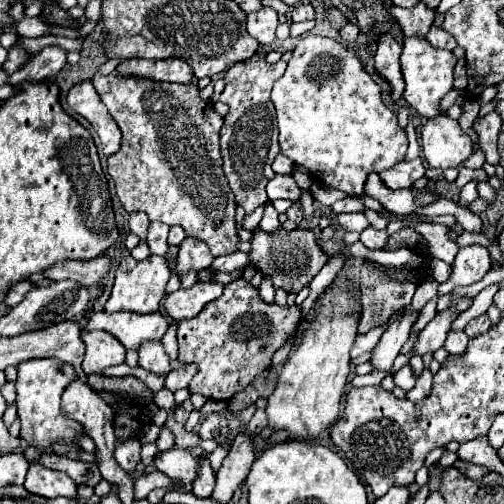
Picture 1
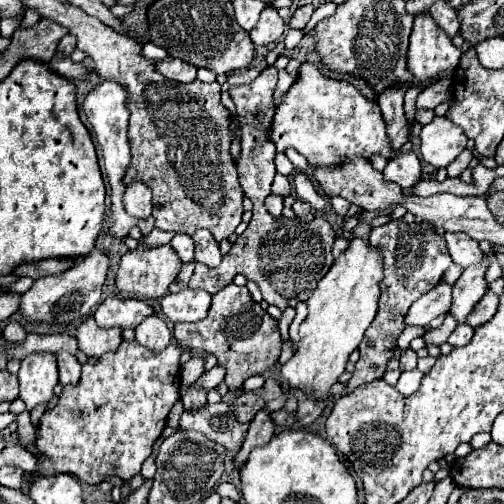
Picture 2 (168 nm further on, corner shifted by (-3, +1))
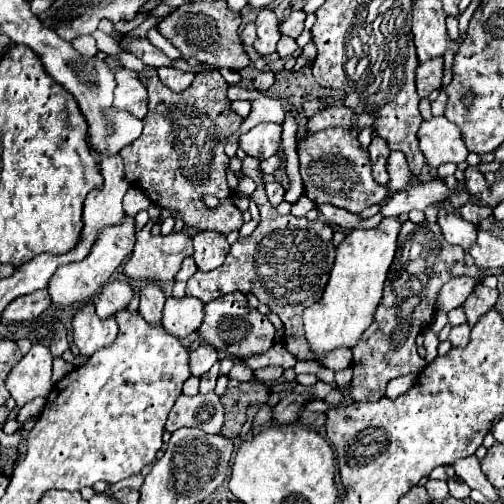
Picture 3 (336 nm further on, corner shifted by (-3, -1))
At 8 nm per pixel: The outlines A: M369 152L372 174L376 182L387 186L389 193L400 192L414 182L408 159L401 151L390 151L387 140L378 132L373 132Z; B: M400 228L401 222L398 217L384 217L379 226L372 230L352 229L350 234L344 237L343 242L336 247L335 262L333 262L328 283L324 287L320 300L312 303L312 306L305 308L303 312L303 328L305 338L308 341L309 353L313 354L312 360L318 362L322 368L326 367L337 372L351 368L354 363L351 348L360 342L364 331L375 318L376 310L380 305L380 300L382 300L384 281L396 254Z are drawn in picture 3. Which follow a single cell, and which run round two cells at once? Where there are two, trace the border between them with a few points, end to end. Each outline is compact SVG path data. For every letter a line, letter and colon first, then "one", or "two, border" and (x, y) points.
A: two, border (391, 151), (387, 158), (386, 166), (388, 174), (387, 185)
B: two, border (350, 349), (348, 347), (337, 347), (334, 349), (323, 360), (325, 366)

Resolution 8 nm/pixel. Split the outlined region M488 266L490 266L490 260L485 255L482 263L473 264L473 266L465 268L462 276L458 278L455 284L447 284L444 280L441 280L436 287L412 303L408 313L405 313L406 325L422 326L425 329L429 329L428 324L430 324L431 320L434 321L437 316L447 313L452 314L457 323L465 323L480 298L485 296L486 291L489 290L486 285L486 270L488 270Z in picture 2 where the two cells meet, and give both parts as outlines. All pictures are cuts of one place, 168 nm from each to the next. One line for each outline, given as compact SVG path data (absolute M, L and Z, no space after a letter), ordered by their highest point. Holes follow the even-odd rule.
M485 255L482 263L465 268L462 276L453 284L452 307L449 309L449 314L452 314L457 323L465 323L480 298L489 290L486 285L488 266L490 260Z
M441 280L436 287L412 303L408 313L405 313L406 325L429 329L428 324L431 320L434 321L437 316L449 313L452 307L452 292L453 285Z

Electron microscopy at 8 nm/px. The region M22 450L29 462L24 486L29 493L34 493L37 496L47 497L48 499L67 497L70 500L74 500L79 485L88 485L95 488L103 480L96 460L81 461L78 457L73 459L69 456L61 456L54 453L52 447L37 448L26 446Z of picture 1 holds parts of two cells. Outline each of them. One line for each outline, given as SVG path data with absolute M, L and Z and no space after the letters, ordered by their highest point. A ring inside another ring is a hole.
M26 446L22 450L29 462L29 469L24 482L25 489L29 493L47 497L48 499L67 497L70 500L74 500L76 498L78 486L73 480L66 473L44 467L39 461L42 456L53 453L52 447L37 448Z
M53 452L42 456L39 461L44 467L66 473L77 486L88 485L95 488L103 480L96 460L81 461L78 457L73 459Z

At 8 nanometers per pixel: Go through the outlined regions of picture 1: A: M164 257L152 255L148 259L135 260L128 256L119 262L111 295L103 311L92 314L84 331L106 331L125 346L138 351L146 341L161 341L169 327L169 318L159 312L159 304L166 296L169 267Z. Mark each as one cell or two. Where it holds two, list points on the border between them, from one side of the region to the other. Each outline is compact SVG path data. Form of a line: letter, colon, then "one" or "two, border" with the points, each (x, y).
A: two, border (103, 310), (107, 312), (134, 311), (140, 314), (157, 310)

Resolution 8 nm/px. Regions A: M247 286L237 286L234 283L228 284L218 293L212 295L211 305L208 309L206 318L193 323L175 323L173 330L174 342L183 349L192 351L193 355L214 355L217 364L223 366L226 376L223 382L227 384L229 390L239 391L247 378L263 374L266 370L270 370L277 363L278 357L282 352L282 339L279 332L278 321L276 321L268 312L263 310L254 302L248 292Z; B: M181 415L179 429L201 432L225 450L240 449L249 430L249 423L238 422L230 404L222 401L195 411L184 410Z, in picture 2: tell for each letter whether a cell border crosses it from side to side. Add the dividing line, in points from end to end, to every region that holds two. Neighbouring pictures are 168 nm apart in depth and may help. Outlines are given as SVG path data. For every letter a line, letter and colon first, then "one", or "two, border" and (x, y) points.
A: one
B: one

